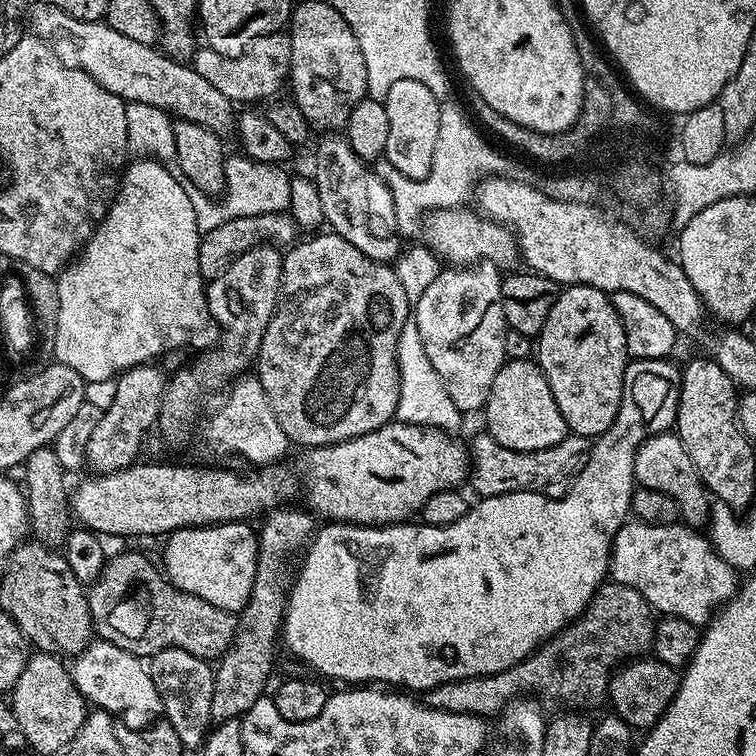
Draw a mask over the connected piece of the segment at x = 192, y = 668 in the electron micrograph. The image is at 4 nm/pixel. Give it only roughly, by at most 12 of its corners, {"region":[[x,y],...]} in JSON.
{"region":[[181,648],[151,657],[163,719],[185,750],[212,724],[213,665]]}

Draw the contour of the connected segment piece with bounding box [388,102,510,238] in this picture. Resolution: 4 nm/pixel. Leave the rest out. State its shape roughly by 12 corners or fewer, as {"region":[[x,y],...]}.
{"region":[[441,103],[425,180],[388,180],[401,237],[458,208],[508,160],[456,104]]}

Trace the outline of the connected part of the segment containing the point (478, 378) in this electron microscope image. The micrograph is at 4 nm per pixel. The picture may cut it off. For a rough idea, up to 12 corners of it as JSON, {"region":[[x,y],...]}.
{"region":[[448,266],[414,305],[462,414],[506,362],[502,272]]}

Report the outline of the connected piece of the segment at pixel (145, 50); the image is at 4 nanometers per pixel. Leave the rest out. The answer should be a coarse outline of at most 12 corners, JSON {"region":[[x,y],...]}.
{"region":[[40,2],[31,35],[126,102],[206,130],[233,101],[191,63]]}

